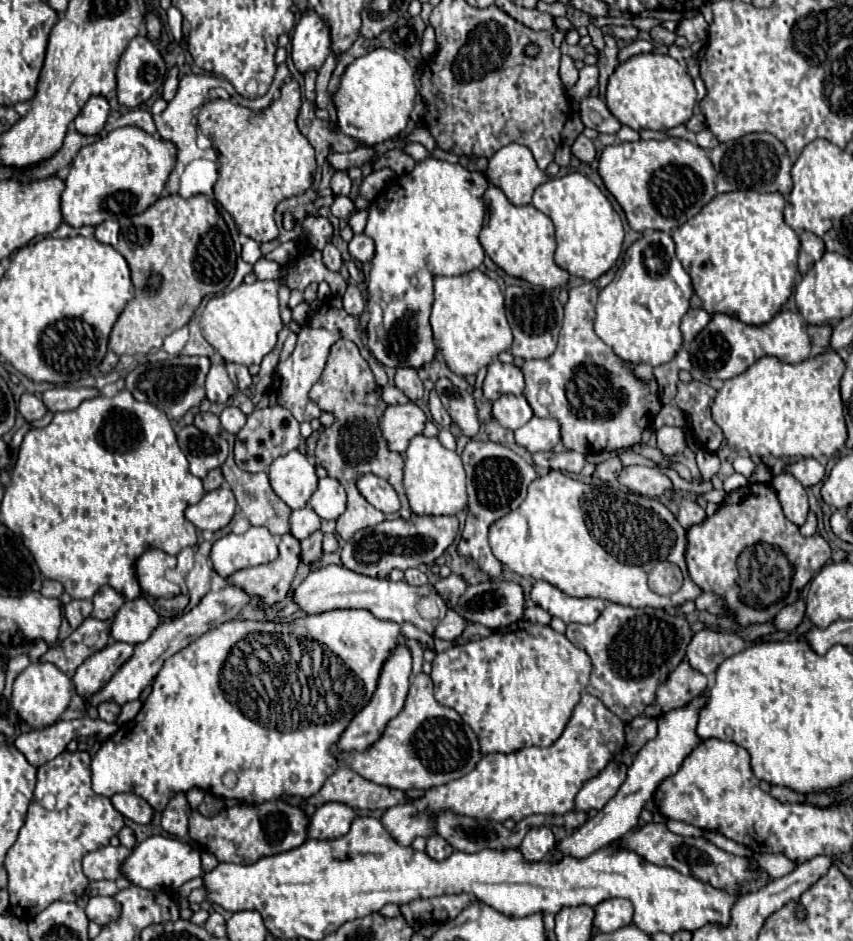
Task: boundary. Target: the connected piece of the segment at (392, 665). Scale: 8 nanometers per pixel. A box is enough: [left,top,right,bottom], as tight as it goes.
[336,642,412,752]

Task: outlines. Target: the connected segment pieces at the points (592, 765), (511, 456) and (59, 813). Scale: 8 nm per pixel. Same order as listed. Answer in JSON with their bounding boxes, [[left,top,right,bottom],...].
[[382,692,624,846],[456,440,538,580],[6,750,124,922]]

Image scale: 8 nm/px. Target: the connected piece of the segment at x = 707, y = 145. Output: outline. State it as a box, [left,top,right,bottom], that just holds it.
[696,128,718,150]

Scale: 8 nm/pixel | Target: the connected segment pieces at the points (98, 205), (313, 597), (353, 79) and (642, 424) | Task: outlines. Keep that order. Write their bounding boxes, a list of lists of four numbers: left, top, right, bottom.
[[62,126,176,228],[292,566,434,632],[334,48,416,144],[522,282,660,454]]

